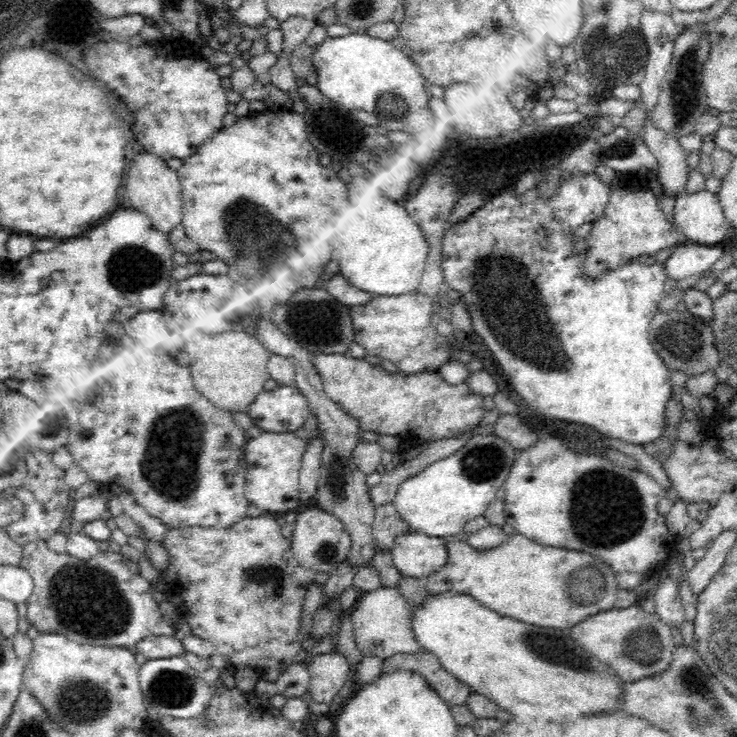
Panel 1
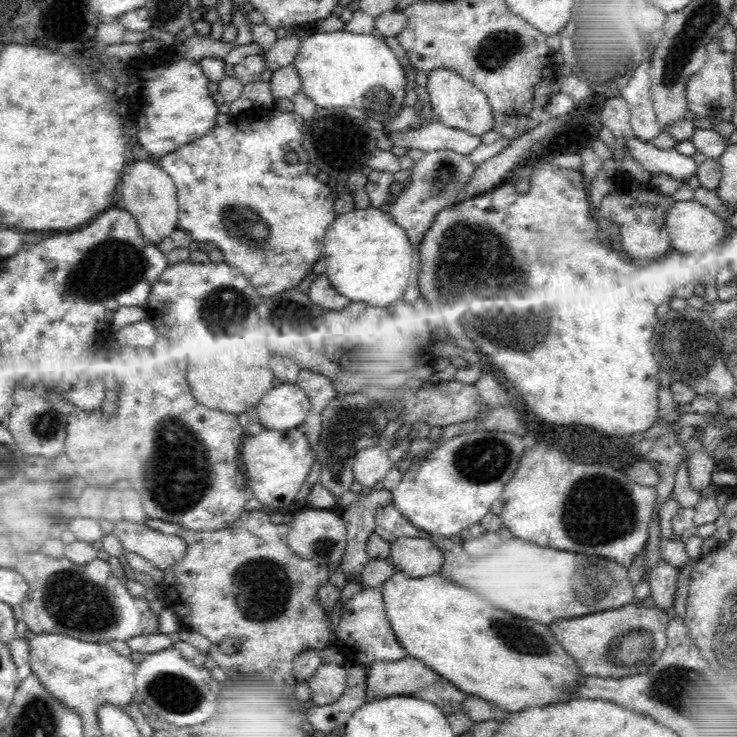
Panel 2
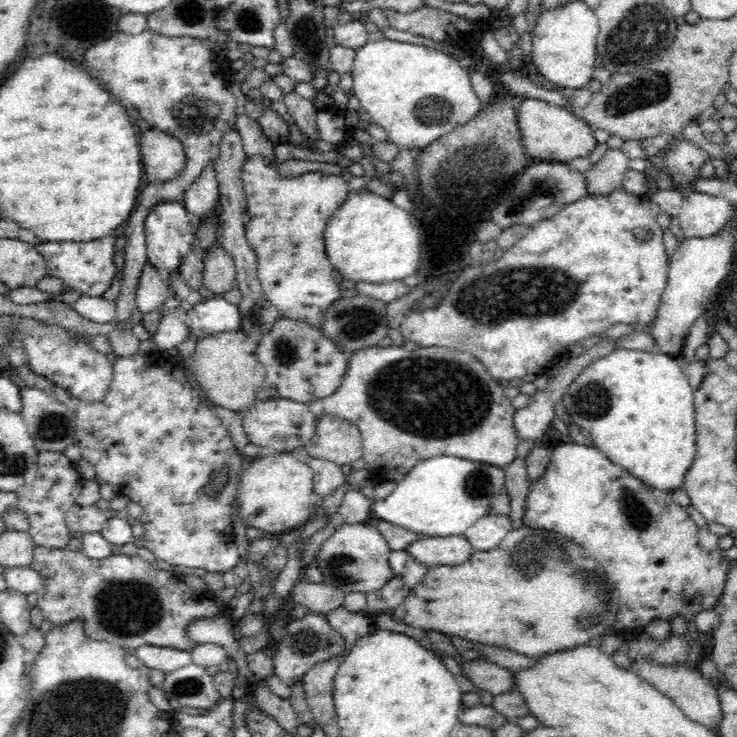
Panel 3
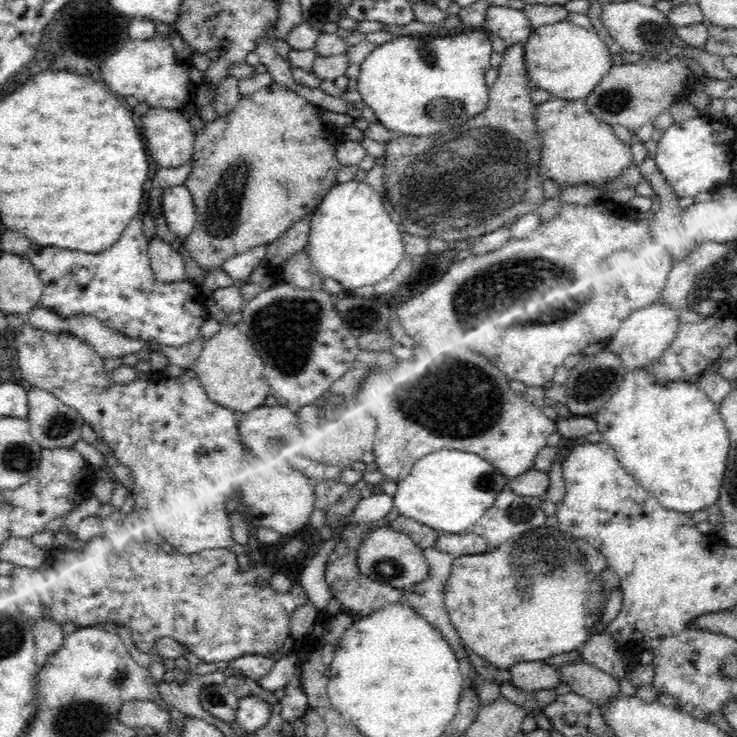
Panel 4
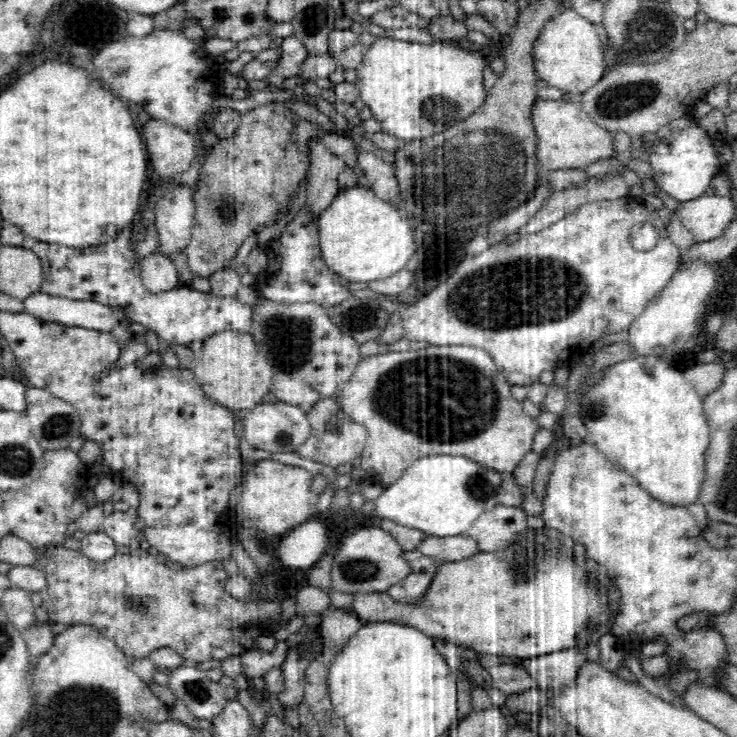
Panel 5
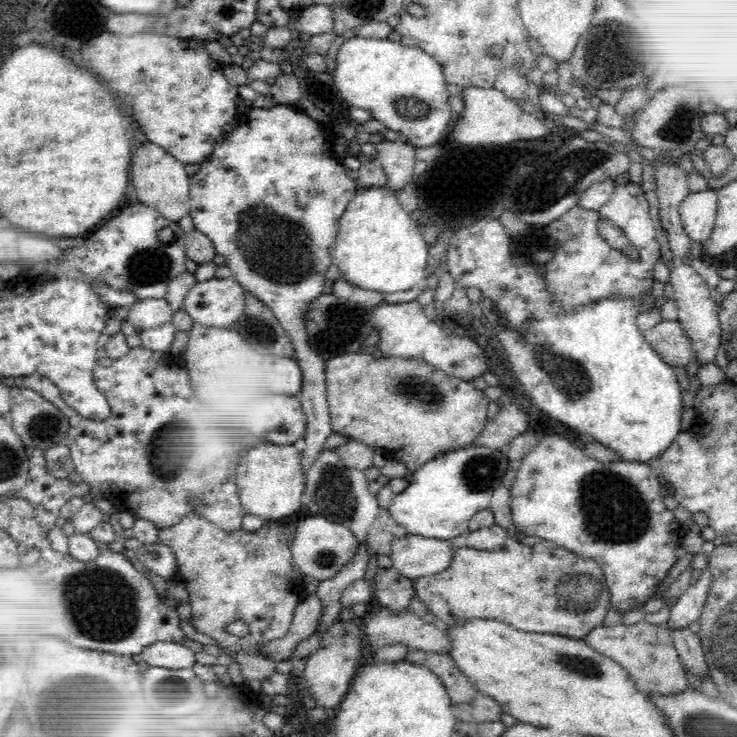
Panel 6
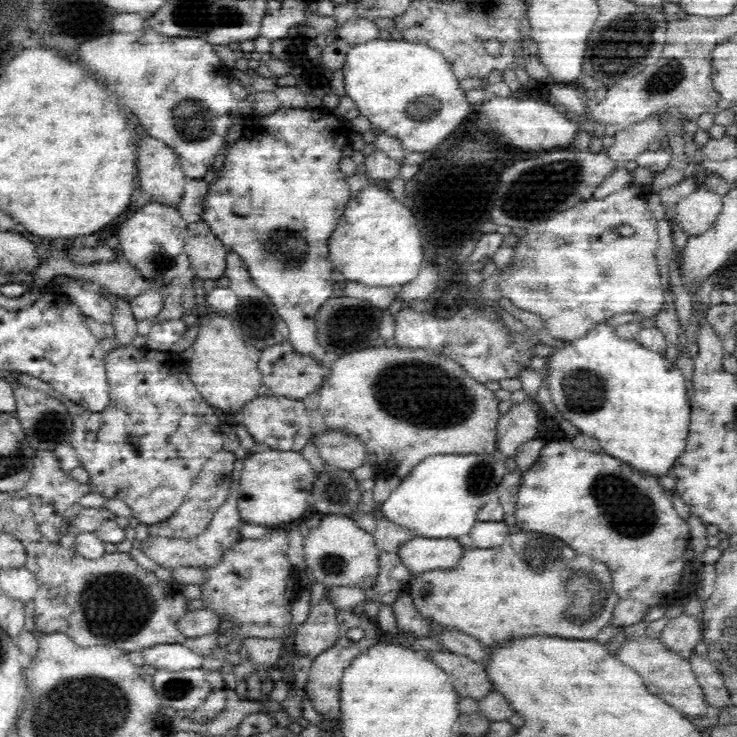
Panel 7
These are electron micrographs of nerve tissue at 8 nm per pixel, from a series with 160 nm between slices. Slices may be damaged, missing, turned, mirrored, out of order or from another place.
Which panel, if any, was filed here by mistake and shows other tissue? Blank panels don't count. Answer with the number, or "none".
none

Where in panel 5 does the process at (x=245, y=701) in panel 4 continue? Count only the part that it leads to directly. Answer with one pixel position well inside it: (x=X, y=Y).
(x=234, y=725)

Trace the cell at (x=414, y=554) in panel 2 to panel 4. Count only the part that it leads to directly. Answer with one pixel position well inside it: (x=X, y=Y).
(x=465, y=544)

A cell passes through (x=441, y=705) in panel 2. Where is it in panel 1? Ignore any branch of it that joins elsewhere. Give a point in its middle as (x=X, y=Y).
(x=455, y=694)

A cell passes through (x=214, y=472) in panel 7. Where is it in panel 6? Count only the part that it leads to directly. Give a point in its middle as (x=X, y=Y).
(x=249, y=577)

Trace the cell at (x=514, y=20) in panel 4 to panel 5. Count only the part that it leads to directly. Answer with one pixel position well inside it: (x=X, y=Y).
(x=502, y=14)

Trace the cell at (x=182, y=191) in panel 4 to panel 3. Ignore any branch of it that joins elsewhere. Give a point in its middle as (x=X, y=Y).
(x=169, y=240)

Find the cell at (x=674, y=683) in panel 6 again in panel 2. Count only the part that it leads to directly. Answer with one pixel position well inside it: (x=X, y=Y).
(x=623, y=643)

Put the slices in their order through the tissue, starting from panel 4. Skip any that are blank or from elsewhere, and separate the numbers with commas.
4, 5, 3, 7, 6, 1, 2

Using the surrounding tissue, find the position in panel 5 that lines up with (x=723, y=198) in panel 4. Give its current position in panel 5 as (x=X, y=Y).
(x=726, y=194)

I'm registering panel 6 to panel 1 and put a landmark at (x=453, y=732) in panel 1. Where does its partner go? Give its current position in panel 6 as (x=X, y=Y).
(x=449, y=735)

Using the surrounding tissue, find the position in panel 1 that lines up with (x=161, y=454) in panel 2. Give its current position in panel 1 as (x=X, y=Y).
(x=159, y=452)

